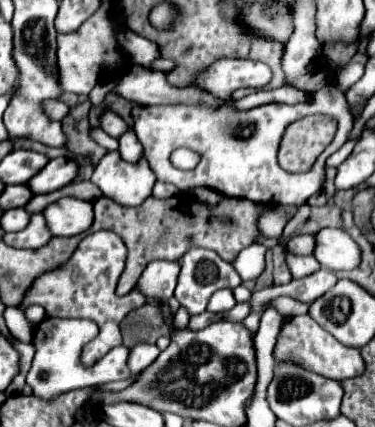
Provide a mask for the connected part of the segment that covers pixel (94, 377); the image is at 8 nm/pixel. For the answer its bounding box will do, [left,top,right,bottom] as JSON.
[26,319,130,399]

